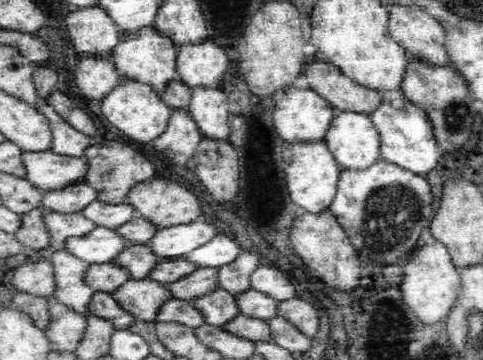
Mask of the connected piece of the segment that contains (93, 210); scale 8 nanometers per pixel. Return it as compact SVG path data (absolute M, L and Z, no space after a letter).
M95 200L80 212L89 218L89 221L92 221L96 227L107 229L115 229L137 217L136 209L126 201L111 205L109 202Z

